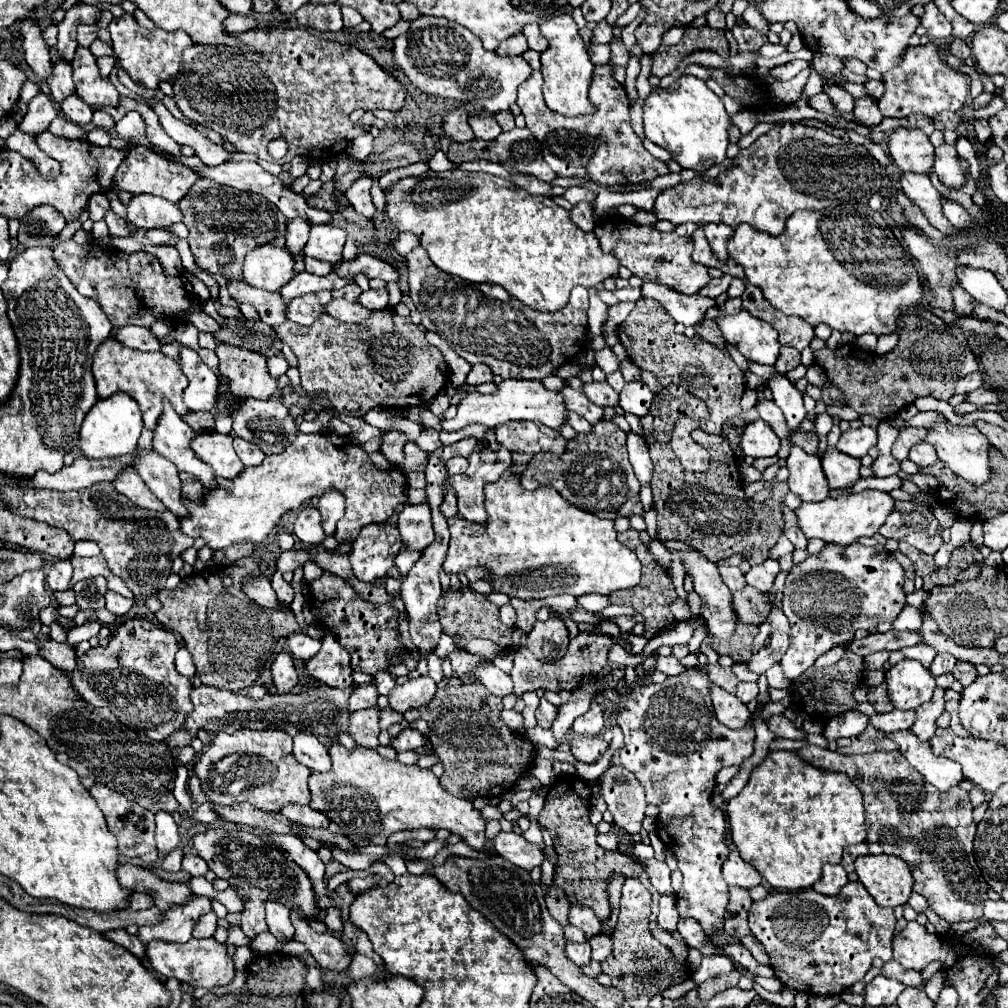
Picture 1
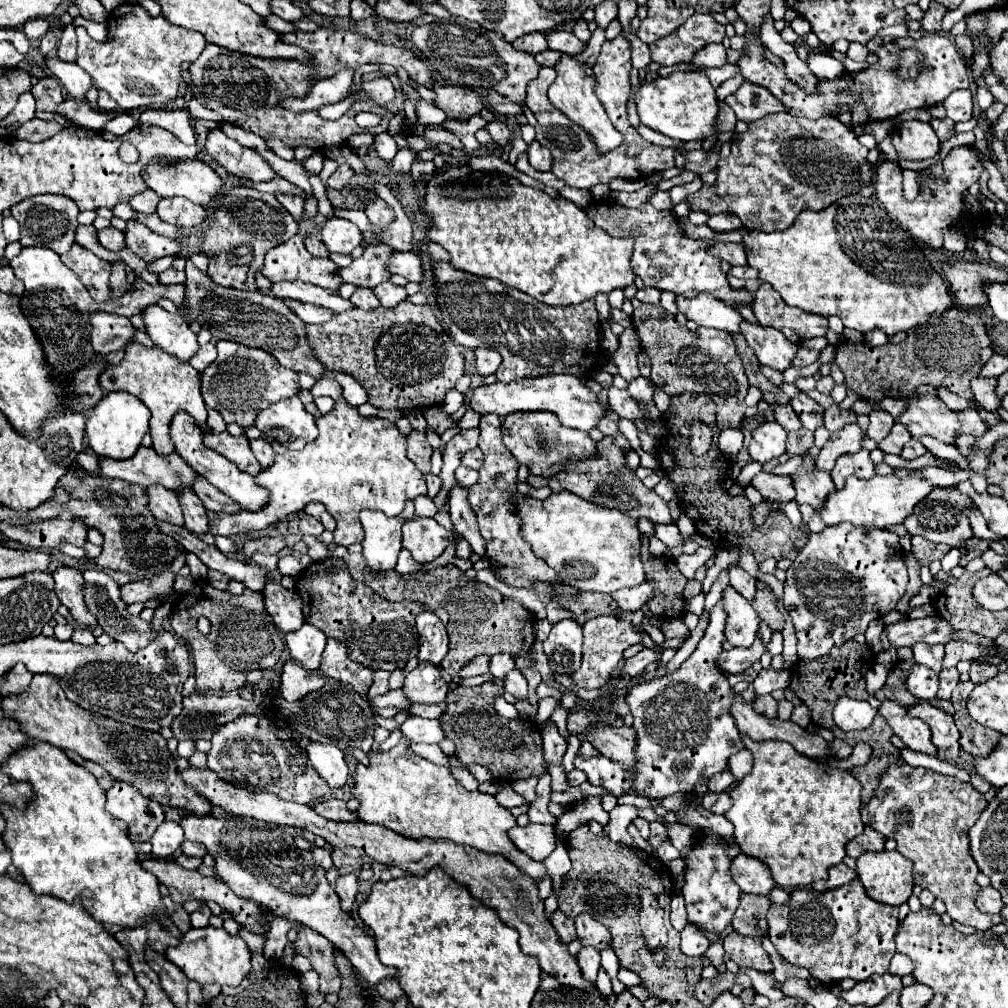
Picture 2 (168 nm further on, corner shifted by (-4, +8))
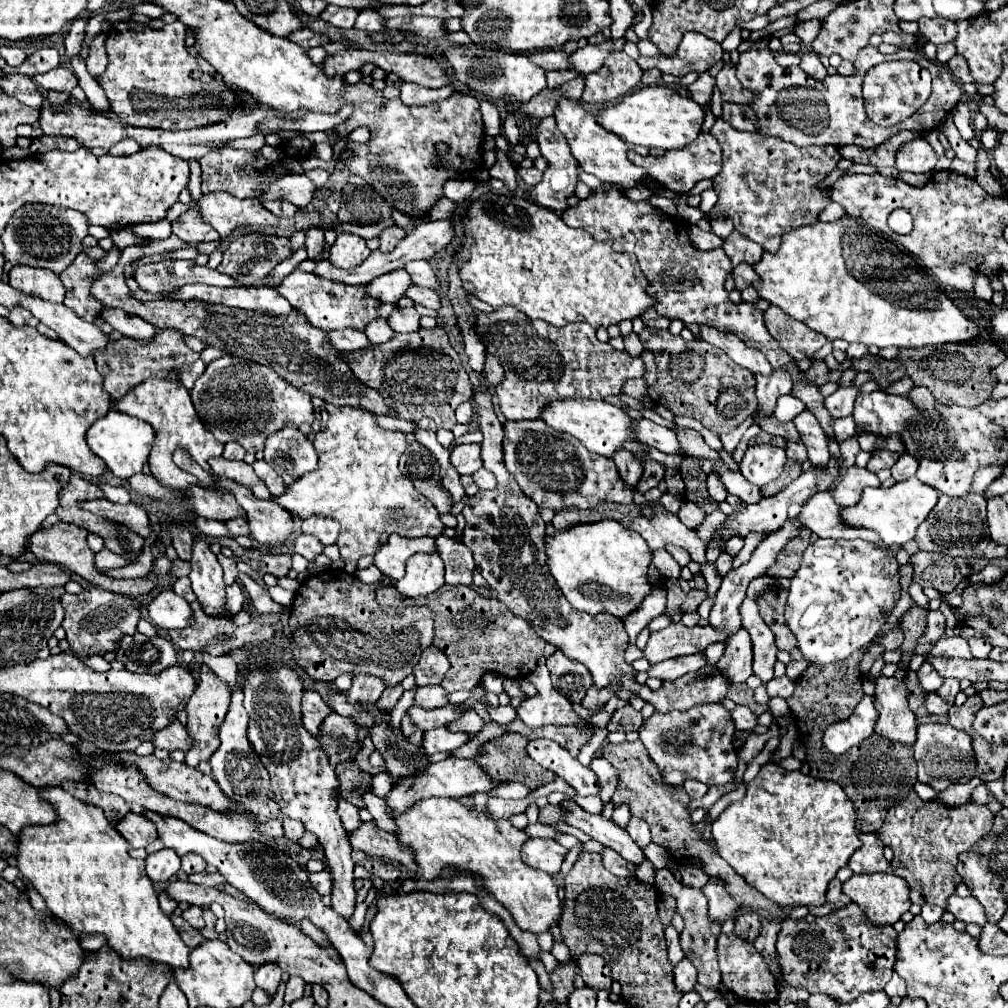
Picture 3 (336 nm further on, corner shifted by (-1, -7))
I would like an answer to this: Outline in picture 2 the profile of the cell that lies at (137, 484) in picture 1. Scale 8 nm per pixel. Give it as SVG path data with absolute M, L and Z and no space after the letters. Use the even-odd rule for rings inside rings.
M150 484L146 486L146 496L148 496L148 508L154 512L154 516L158 520L176 524L176 526L184 526L184 518L182 518L182 510L180 504L176 500L176 494L160 484Z

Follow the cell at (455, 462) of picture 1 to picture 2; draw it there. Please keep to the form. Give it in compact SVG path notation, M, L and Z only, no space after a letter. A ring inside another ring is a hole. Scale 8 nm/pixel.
M478 448L466 452L466 454L462 456L462 464L468 466L468 468L480 468L480 464L482 464L482 452L480 452Z

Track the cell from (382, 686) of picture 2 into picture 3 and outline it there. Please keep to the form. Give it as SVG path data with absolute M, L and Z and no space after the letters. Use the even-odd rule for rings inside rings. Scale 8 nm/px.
M397 685L397 687L387 687L387 689L383 691L383 695L381 695L381 699L377 701L377 705L383 707L383 709L387 709L387 711L391 711L391 709L395 707L395 703L399 701L401 695L403 695L403 687L401 687L401 685Z

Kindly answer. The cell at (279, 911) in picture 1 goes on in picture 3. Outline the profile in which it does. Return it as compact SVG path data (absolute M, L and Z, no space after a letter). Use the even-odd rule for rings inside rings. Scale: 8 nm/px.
M269 963L269 965L261 965L255 969L255 983L259 989L263 989L269 999L273 999L279 983L281 983L281 967Z

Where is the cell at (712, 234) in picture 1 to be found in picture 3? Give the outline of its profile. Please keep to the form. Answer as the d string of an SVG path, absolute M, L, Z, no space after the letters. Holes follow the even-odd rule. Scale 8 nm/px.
M717 217L717 219L711 219L711 227L715 235L725 239L733 231L733 221L729 217Z

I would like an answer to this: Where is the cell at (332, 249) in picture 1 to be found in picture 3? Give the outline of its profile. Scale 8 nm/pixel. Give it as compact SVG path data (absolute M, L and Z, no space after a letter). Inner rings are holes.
M339 233L335 245L329 249L329 261L341 269L353 269L369 257L371 249L365 239L351 233Z

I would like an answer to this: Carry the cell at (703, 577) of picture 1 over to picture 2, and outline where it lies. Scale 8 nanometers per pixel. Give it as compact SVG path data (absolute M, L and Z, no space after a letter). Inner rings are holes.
M732 586L722 592L722 606L726 612L726 640L732 646L750 646L758 634L758 616L748 600L740 596Z

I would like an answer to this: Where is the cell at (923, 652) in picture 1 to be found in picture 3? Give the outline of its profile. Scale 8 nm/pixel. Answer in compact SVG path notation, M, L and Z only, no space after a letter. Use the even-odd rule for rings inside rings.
M923 663L923 667L919 669L919 681L921 681L921 687L925 691L937 691L941 685L943 685L943 677L933 669L931 663Z

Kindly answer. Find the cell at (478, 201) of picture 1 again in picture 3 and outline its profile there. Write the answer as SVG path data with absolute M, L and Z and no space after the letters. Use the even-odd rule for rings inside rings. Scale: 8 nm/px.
M485 195L473 201L467 215L463 215L465 237L457 251L463 261L461 279L467 293L493 305L495 309L511 305L523 311L529 319L541 319L555 327L565 327L573 321L585 321L591 327L617 325L623 319L633 321L657 301L647 293L649 281L643 275L637 257L631 253L617 253L609 241L595 241L587 231L573 229L555 213L525 199L507 199Z

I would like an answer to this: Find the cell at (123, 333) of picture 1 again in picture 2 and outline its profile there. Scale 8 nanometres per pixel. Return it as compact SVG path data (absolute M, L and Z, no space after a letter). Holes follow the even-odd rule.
M96 312L92 314L90 322L92 322L92 348L102 356L124 348L136 332L130 318L120 314Z

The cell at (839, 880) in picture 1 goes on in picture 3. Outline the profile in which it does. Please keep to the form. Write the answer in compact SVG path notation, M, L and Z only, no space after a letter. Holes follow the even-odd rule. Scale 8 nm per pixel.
M833 879L829 883L829 891L827 891L827 903L823 907L809 907L811 915L815 917L825 917L841 907L847 907L851 903L851 899L841 891L841 881L839 879Z

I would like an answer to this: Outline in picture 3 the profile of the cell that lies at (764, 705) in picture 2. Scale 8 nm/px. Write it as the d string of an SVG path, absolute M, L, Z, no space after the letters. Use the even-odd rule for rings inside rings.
M735 707L733 711L731 711L731 719L733 719L733 723L735 723L735 727L737 729L747 729L747 731L751 731L755 725L757 725L757 717L749 711L749 707Z

